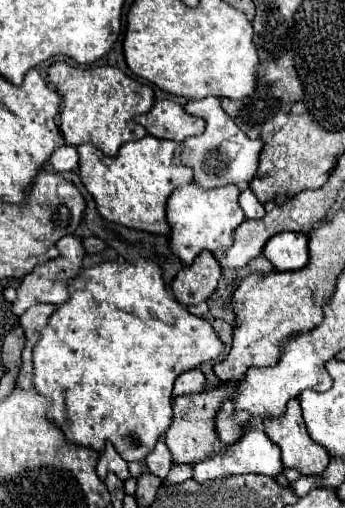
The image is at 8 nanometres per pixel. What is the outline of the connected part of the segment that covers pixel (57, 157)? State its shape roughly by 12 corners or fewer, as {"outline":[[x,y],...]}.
{"outline":[[64,144],[52,154],[56,172],[76,170],[78,152]]}

